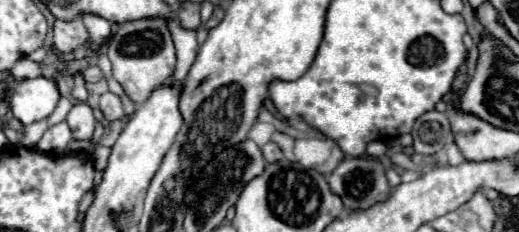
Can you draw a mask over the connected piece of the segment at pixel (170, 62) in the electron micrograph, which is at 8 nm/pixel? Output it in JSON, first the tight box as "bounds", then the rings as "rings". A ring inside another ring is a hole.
{"bounds":[106,17,176,105],"rings":[[[148,17],[136,21],[124,21],[118,25],[118,31],[112,35],[106,51],[112,63],[112,77],[124,87],[126,95],[142,105],[148,99],[148,93],[170,79],[176,67],[176,49],[172,41],[172,33],[168,29],[168,21],[162,17]]]}

